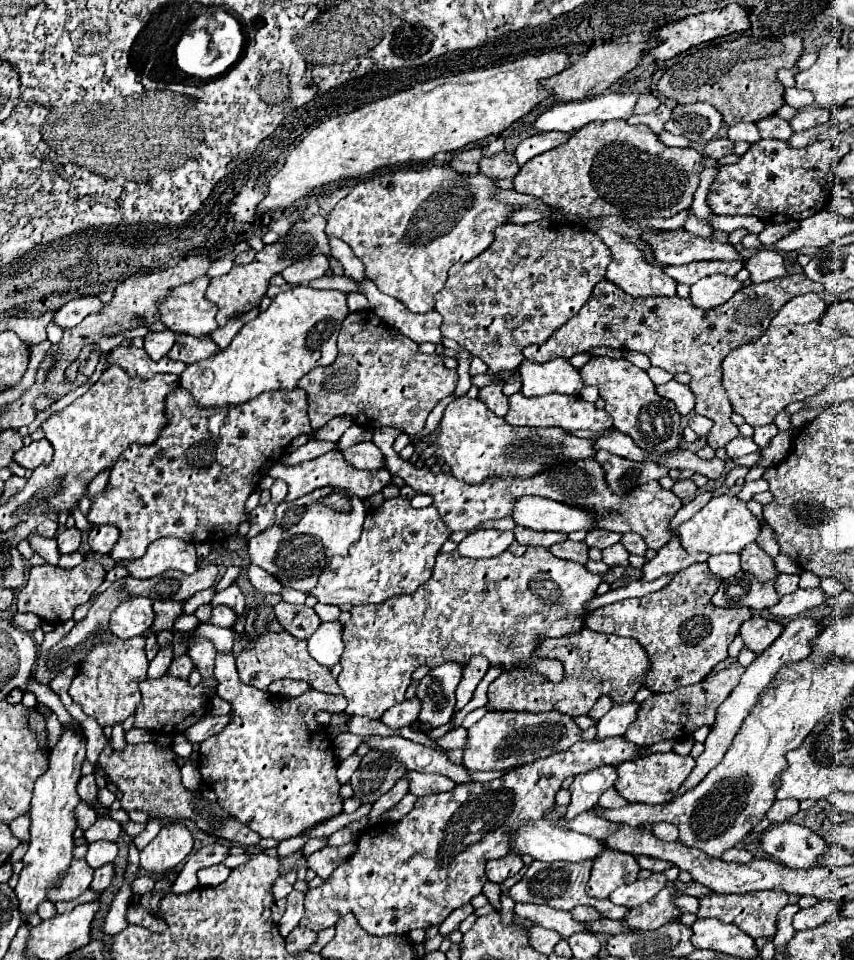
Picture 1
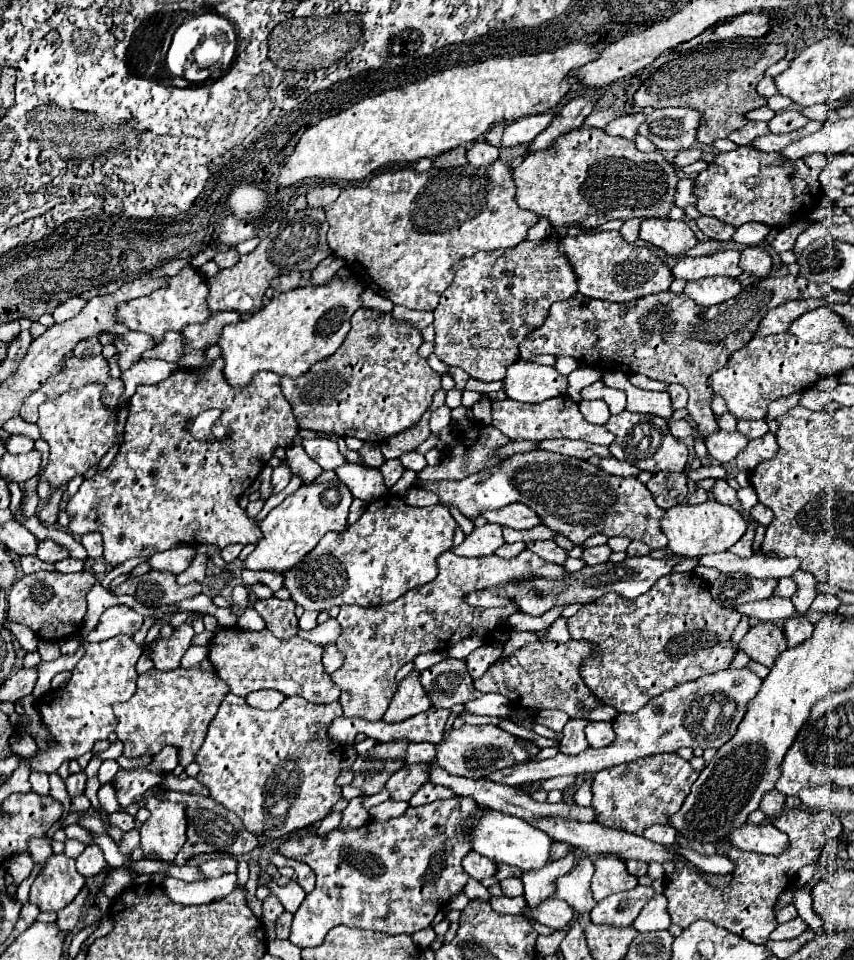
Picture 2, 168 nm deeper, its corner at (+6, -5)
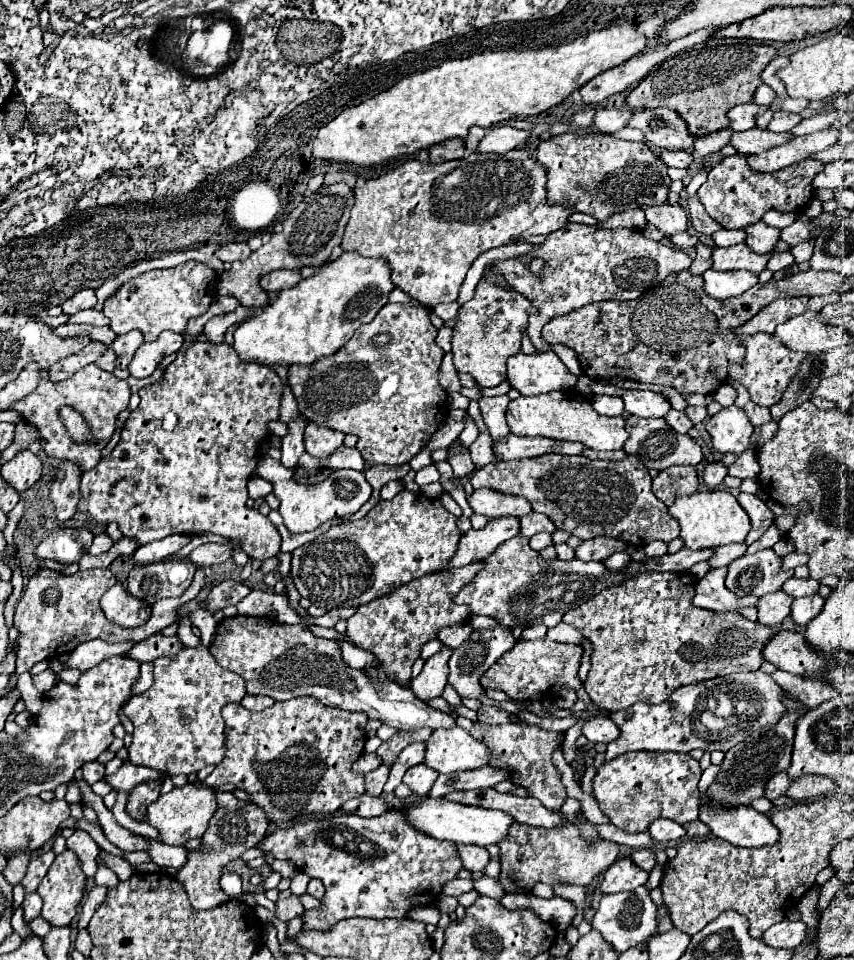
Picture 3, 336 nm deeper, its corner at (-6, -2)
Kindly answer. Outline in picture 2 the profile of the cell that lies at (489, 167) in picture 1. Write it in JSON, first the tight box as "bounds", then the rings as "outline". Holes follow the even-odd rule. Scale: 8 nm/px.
{"bounds":[467,141,499,167],"outline":[[[475,141],[467,147],[467,161],[471,167],[489,167],[495,159],[499,159],[499,149],[485,141]]]}

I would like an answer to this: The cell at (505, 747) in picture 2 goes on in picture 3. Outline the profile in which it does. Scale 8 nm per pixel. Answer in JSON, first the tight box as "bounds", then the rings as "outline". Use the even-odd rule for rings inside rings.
{"bounds":[425,726,491,774],"outline":[[[459,726],[433,730],[427,740],[425,764],[435,768],[439,774],[483,768],[489,760],[491,748]]]}

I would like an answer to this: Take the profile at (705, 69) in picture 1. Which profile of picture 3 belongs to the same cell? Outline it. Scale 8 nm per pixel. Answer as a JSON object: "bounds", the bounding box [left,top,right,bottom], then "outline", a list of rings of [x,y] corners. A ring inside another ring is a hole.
{"bounds":[627,38,777,136],"outline":[[[713,38],[713,46],[699,46],[685,52],[679,52],[677,56],[665,60],[661,66],[657,66],[631,94],[627,96],[627,104],[631,108],[657,108],[667,106],[681,114],[681,118],[689,124],[689,132],[693,136],[707,136],[719,130],[729,128],[727,112],[737,104],[749,104],[753,100],[753,92],[763,84],[761,72],[765,66],[777,56],[777,48],[767,44],[751,44],[745,40],[735,38]]]}

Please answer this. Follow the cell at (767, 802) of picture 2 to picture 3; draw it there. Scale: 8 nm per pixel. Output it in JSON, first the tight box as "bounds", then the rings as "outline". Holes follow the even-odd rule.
{"bounds":[765,772,791,800],"outline":[[[779,772],[779,774],[773,776],[773,780],[769,780],[765,798],[775,800],[775,798],[779,798],[779,796],[785,796],[787,790],[789,790],[789,786],[791,786],[791,780],[789,780],[787,772]]]}

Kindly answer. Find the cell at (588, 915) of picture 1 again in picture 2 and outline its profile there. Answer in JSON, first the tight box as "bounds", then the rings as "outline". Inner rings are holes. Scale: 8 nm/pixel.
{"bounds":[525,899,573,931],"outline":[[[545,899],[537,907],[525,907],[525,917],[535,919],[541,925],[551,927],[553,931],[561,931],[565,925],[571,923],[573,919],[573,909],[569,903],[559,901],[559,899]]]}

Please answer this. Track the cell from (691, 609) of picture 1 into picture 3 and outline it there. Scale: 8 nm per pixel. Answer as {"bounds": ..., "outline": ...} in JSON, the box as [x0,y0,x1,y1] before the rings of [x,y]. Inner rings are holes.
{"bounds":[563,572,773,712],"outline":[[[643,572],[633,580],[607,588],[579,608],[565,612],[563,622],[573,624],[593,644],[591,670],[587,674],[585,690],[597,706],[617,712],[637,702],[661,704],[679,686],[735,672],[757,670],[761,666],[761,648],[773,636],[773,630],[759,622],[747,620],[739,612],[717,614],[695,606],[691,602],[695,586],[697,578],[689,572]]]}

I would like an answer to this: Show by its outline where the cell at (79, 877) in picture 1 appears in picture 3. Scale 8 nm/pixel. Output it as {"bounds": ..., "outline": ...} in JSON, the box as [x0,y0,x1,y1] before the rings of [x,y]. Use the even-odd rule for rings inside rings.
{"bounds":[37,850,87,926],"outline":[[[73,850],[61,852],[37,890],[37,894],[43,898],[41,916],[49,920],[51,926],[71,924],[85,888],[87,876],[81,870],[77,854]]]}

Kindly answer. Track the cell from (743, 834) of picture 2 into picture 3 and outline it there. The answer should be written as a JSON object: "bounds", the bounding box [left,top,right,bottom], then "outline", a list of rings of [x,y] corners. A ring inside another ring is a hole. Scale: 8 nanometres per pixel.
{"bounds":[699,764,781,848],"outline":[[[711,764],[711,766],[703,772],[703,776],[701,776],[701,780],[699,780],[699,790],[701,790],[701,810],[699,810],[699,820],[701,820],[703,824],[707,824],[707,826],[711,828],[711,832],[713,832],[717,838],[727,840],[727,842],[731,842],[731,844],[735,844],[735,846],[759,848],[759,846],[769,846],[769,844],[775,844],[781,836],[779,836],[779,830],[777,830],[777,828],[773,826],[773,822],[769,820],[769,816],[759,814],[759,812],[757,812],[757,810],[753,810],[753,808],[711,810],[711,808],[707,808],[707,806],[705,806],[705,802],[707,802],[705,790],[707,790],[707,786],[715,780],[717,772],[719,772],[719,766]]]}

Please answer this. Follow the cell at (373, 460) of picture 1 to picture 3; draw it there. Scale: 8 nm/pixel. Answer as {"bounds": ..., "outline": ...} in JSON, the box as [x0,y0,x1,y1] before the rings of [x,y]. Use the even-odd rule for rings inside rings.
{"bounds":[305,422,345,460],"outline":[[[309,422],[305,428],[305,450],[317,460],[331,458],[333,452],[343,446],[343,440],[345,434],[331,428],[323,428],[313,422]]]}

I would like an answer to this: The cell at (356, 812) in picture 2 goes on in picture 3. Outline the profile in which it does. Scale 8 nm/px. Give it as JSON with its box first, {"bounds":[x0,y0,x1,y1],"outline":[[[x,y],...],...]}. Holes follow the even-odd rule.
{"bounds":[383,742,425,796],"outline":[[[425,742],[409,744],[409,748],[405,748],[405,750],[397,756],[397,760],[395,760],[395,764],[393,764],[393,768],[391,768],[391,776],[389,776],[389,780],[387,780],[385,788],[383,788],[383,796],[391,794],[391,792],[401,784],[403,774],[405,774],[411,766],[421,764],[423,758],[425,758]]]}

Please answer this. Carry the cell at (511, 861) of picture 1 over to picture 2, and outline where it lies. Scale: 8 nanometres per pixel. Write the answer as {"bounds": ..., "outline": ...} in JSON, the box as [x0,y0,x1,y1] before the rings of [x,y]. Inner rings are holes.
{"bounds":[461,851,495,881],"outline":[[[469,851],[469,855],[465,855],[461,865],[463,865],[465,873],[477,881],[491,877],[495,873],[495,863],[491,859],[485,859],[483,855],[477,855],[475,851]]]}

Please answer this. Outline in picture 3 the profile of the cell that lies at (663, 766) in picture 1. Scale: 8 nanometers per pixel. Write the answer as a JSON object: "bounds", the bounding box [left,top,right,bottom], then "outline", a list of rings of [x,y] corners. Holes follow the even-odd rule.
{"bounds":[593,752,701,834],"outline":[[[627,752],[625,756],[619,756],[619,760],[609,760],[597,770],[597,776],[593,778],[593,794],[599,802],[601,812],[627,834],[647,832],[649,824],[657,818],[669,818],[679,824],[687,824],[697,820],[699,816],[701,792],[697,784],[701,772],[701,764],[685,752]]]}

